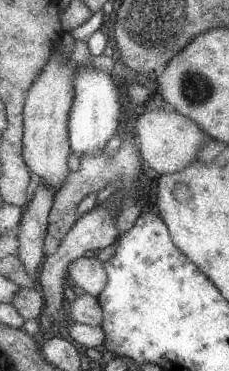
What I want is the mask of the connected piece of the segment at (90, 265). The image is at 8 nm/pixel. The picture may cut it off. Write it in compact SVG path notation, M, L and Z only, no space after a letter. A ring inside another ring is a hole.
M78 257L68 265L66 279L87 295L97 297L106 286L106 272L97 258Z

